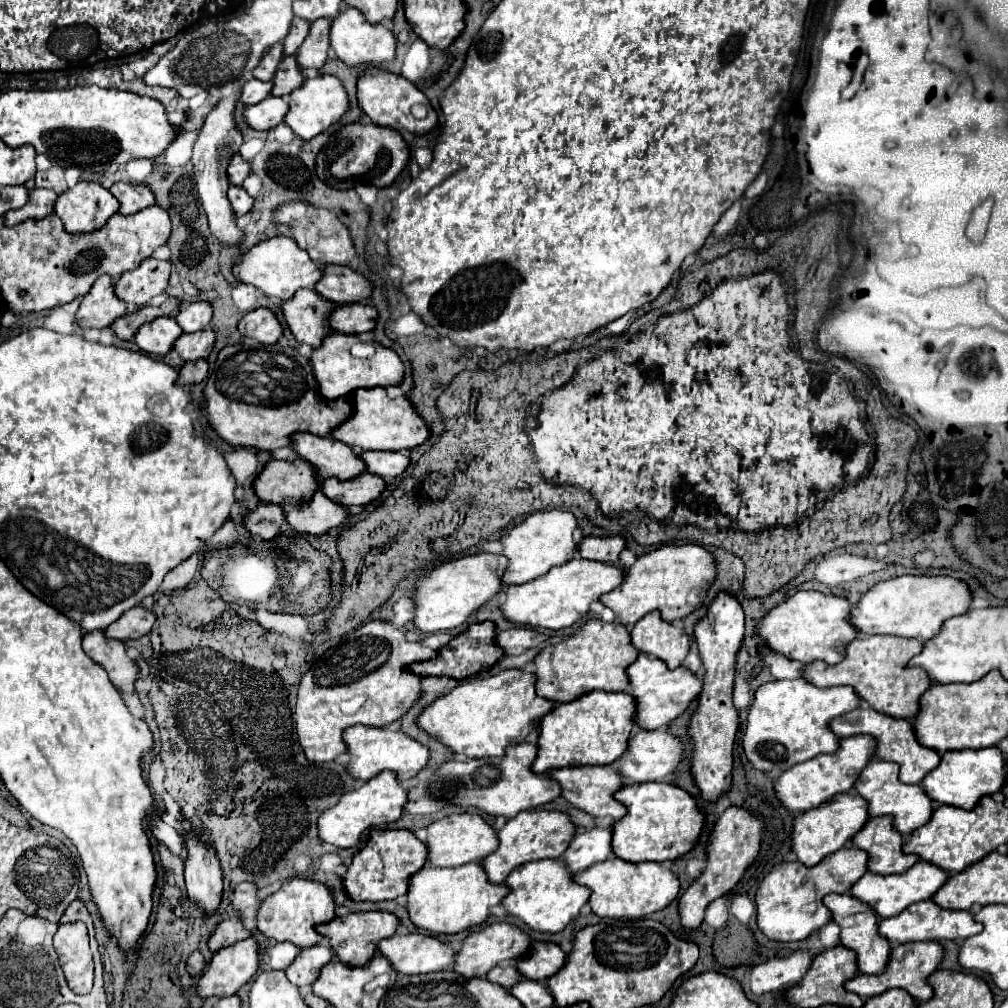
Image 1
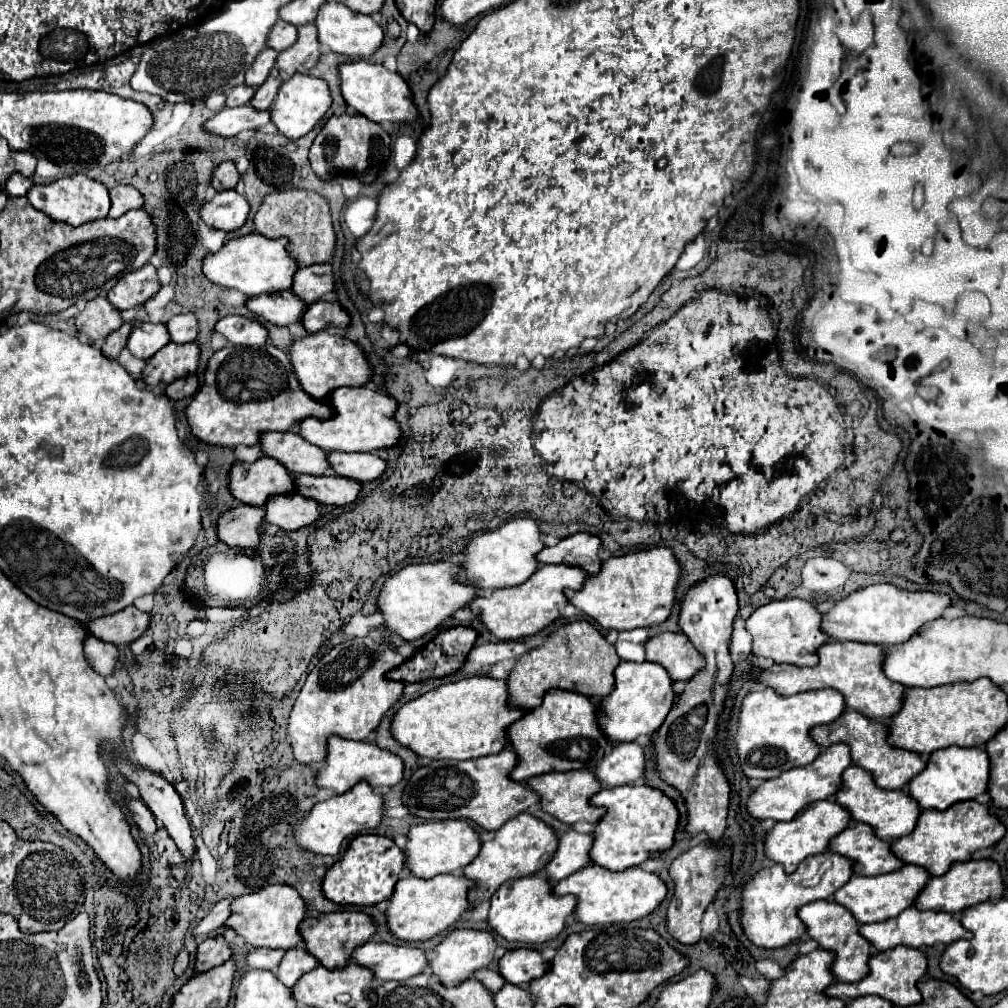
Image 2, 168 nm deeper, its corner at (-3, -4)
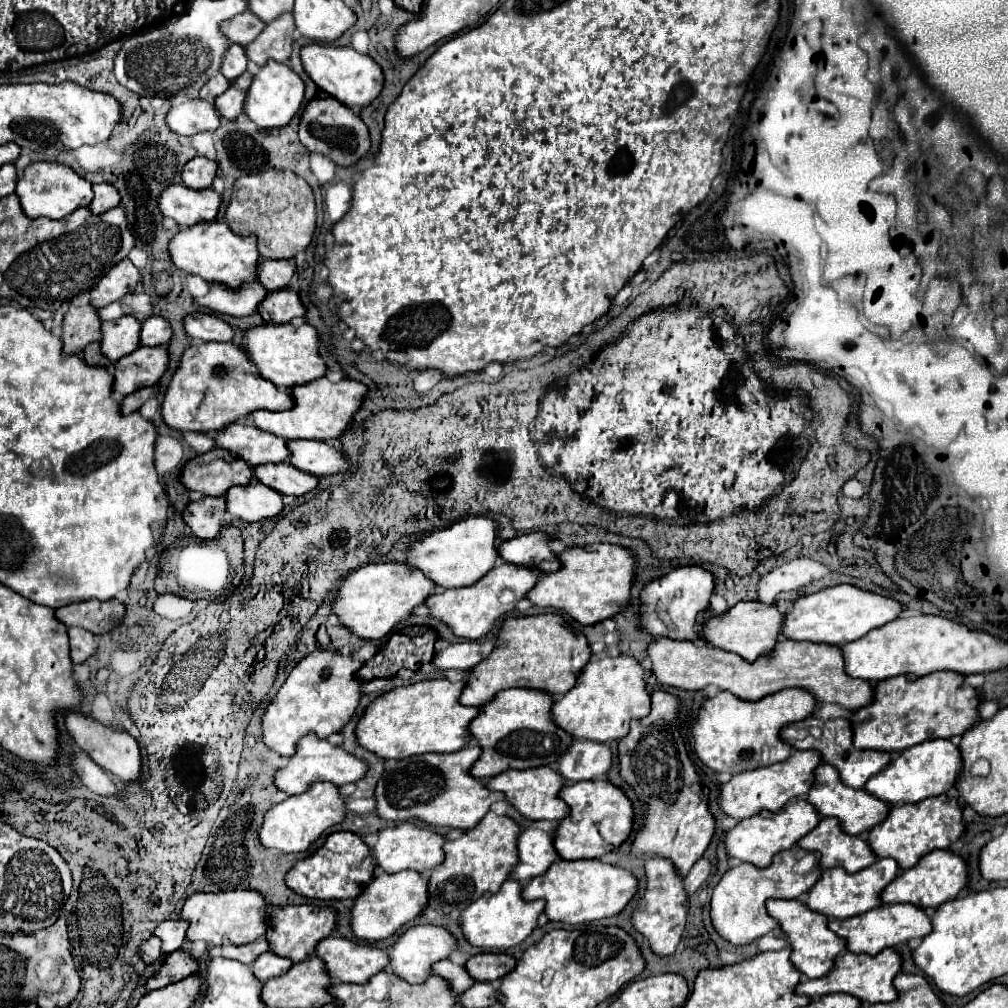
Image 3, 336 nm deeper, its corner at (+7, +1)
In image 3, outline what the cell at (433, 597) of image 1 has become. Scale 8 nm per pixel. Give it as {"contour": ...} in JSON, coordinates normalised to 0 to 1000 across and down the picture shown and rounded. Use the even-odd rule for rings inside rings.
{"contour":[[[366,559],[352,564],[340,574],[336,590],[332,592],[330,608],[358,634],[382,634],[386,626],[404,614],[412,602],[420,600],[430,590],[432,578],[424,574],[416,564],[406,564],[404,559]]]}

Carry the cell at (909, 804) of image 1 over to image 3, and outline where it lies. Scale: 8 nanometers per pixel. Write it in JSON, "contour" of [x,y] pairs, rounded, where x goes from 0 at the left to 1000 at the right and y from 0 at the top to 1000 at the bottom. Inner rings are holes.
{"contour":[[[814,757],[814,761],[809,765],[811,775],[807,779],[807,783],[803,785],[801,793],[803,797],[809,799],[809,803],[816,809],[816,811],[830,811],[836,816],[836,824],[844,826],[844,828],[858,828],[860,824],[864,824],[864,820],[876,816],[876,813],[882,809],[884,799],[876,793],[870,793],[868,789],[864,789],[858,783],[844,783],[840,781],[834,771],[832,765],[828,761],[824,761],[822,757]]]}

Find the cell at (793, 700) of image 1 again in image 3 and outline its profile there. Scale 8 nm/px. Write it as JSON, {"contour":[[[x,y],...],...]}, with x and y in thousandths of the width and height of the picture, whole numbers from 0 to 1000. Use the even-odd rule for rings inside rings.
{"contour":[[[777,684],[777,686],[771,686],[767,689],[757,691],[753,695],[739,695],[739,693],[733,693],[731,689],[727,689],[723,686],[715,686],[713,689],[709,689],[709,691],[705,691],[705,693],[701,693],[697,697],[697,701],[693,705],[693,711],[691,711],[689,719],[688,719],[689,747],[707,765],[711,765],[711,767],[721,765],[725,769],[737,767],[737,765],[743,765],[743,763],[751,763],[751,761],[761,761],[761,759],[767,759],[767,757],[773,757],[773,755],[779,755],[789,743],[773,731],[775,721],[801,713],[807,707],[809,699],[811,699],[811,693],[801,684]]]}

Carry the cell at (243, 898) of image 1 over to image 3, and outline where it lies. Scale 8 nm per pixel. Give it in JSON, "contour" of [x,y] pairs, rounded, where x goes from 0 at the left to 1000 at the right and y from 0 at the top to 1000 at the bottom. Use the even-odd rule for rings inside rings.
{"contour":[[[166,912],[154,922],[154,928],[162,934],[164,945],[172,945],[182,938],[186,918],[188,914],[182,914],[182,912]]]}

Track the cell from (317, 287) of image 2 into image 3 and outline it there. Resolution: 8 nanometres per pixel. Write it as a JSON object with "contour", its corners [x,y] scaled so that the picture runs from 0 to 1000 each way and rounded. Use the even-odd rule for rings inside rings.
{"contour":[[[261,257],[261,261],[257,261],[257,279],[265,285],[265,289],[279,289],[287,285],[293,273],[293,257]]]}

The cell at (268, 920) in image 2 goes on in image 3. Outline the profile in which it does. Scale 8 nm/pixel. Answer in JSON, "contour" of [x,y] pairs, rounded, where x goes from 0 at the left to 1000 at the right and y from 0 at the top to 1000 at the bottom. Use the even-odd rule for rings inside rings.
{"contour":[[[217,884],[193,886],[184,894],[180,910],[188,914],[186,932],[205,934],[211,938],[243,938],[263,930],[267,922],[267,896],[259,884]]]}

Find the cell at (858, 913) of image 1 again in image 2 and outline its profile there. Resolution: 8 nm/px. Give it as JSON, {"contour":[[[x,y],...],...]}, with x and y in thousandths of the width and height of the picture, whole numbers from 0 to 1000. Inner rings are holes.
{"contour":[[[813,893],[813,895],[805,895],[805,897],[795,899],[791,903],[791,909],[799,917],[803,931],[809,933],[813,937],[813,940],[828,946],[828,952],[824,956],[824,966],[828,972],[850,974],[860,966],[860,952],[864,948],[864,944],[862,944],[864,937],[858,931],[854,931],[852,917],[840,901],[836,901],[834,897],[822,895],[822,893]]]}

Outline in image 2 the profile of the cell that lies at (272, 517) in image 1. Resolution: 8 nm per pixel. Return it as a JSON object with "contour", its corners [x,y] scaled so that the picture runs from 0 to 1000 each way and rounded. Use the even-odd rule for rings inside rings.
{"contour":[[[237,500],[217,510],[215,534],[225,542],[255,544],[259,520],[263,520],[263,506],[255,502]]]}

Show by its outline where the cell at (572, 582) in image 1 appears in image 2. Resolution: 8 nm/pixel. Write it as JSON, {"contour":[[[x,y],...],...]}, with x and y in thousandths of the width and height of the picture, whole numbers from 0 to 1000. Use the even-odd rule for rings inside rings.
{"contour":[[[537,562],[535,567],[529,567],[529,571],[515,581],[505,581],[497,585],[483,587],[481,591],[471,591],[465,597],[465,605],[479,617],[479,621],[495,635],[515,635],[519,631],[527,631],[541,621],[545,621],[549,615],[555,613],[555,603],[563,599],[559,585],[574,585],[580,577],[582,569],[576,563],[568,562]]]}

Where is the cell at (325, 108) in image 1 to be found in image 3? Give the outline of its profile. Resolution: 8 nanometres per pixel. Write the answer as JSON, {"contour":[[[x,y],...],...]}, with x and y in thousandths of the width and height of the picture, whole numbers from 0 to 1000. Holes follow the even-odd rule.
{"contour":[[[269,61],[269,63],[263,63],[263,66],[259,66],[257,72],[253,72],[251,82],[245,90],[243,112],[259,128],[283,126],[297,110],[301,96],[303,96],[303,82],[299,80],[299,76],[287,64],[277,63],[277,61]]]}

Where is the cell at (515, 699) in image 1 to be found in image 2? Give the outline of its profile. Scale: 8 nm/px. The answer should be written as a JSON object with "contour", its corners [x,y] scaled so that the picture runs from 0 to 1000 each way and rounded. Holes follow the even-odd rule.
{"contour":[[[469,671],[439,679],[412,694],[400,698],[388,716],[388,730],[418,752],[467,754],[497,746],[503,740],[501,722],[515,714],[521,706],[503,700],[501,675]]]}

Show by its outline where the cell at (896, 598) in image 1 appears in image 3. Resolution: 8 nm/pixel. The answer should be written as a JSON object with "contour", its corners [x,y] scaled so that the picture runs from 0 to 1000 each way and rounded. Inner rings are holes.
{"contour":[[[830,580],[830,582],[820,582],[813,588],[807,588],[807,590],[799,590],[799,592],[793,592],[785,604],[785,608],[779,610],[779,620],[777,620],[777,630],[783,632],[783,634],[789,634],[789,636],[807,636],[807,638],[822,638],[822,640],[836,640],[836,638],[844,638],[844,636],[850,636],[854,632],[858,632],[862,626],[866,624],[872,624],[876,622],[878,618],[882,616],[888,616],[894,606],[898,602],[884,594],[884,592],[878,592],[878,590],[870,590],[870,588],[864,588],[864,586],[856,586],[848,580]]]}

